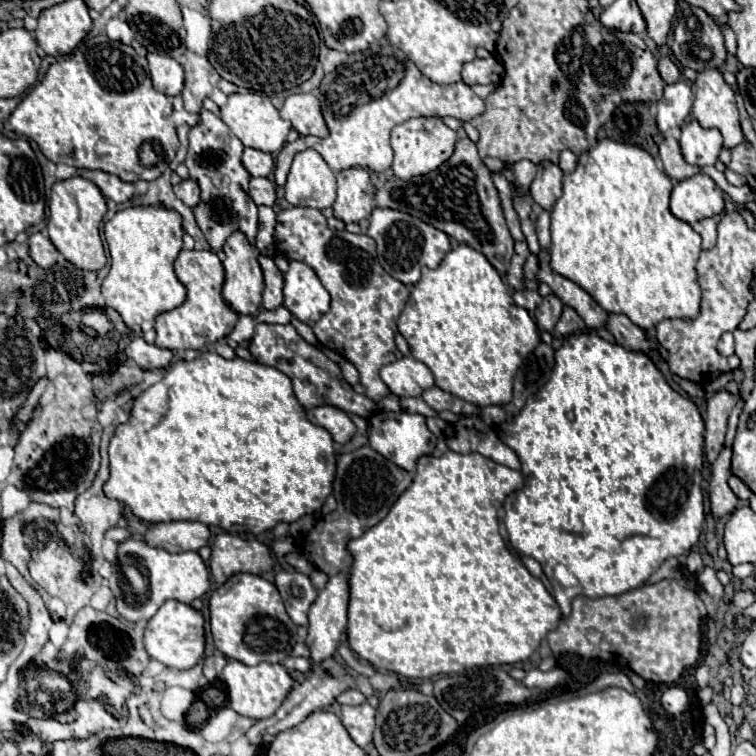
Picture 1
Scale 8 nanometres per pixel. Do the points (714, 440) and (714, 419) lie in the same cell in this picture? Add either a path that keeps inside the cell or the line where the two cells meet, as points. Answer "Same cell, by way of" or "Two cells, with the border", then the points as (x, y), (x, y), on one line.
Same cell, by way of (713, 430)

